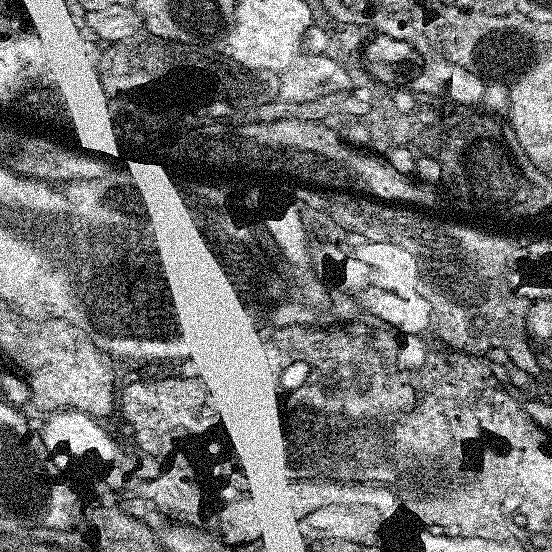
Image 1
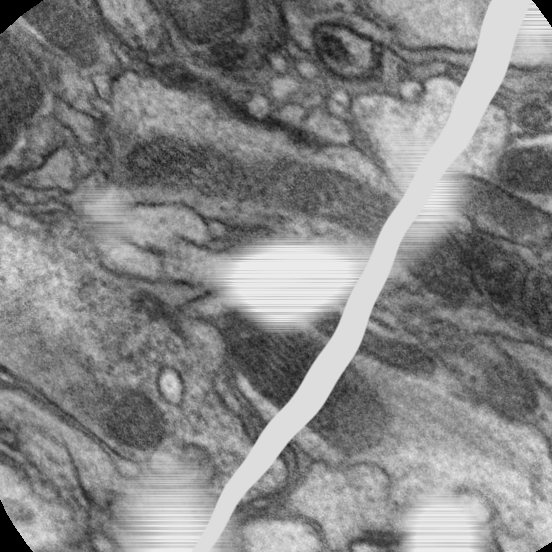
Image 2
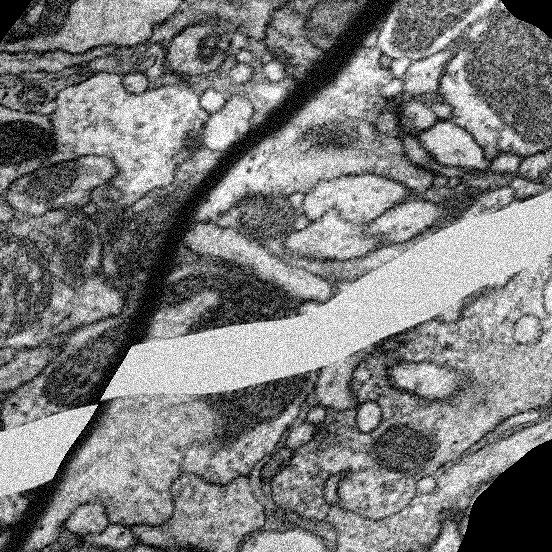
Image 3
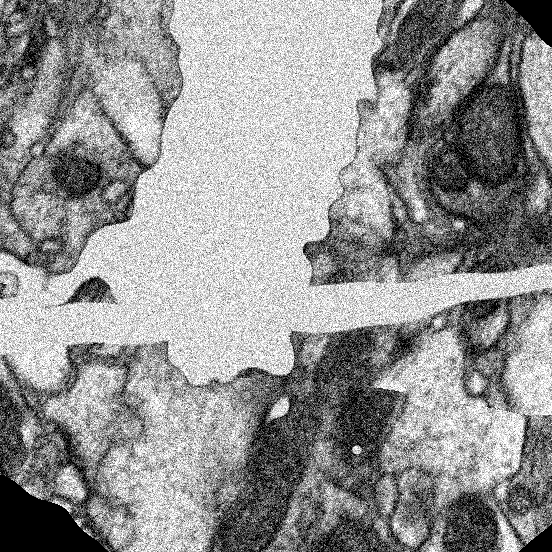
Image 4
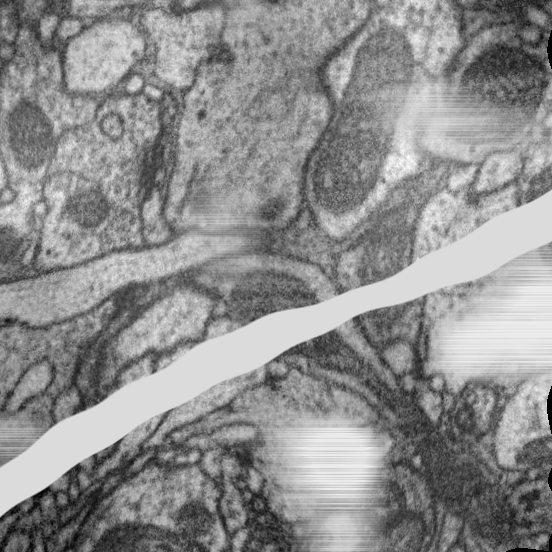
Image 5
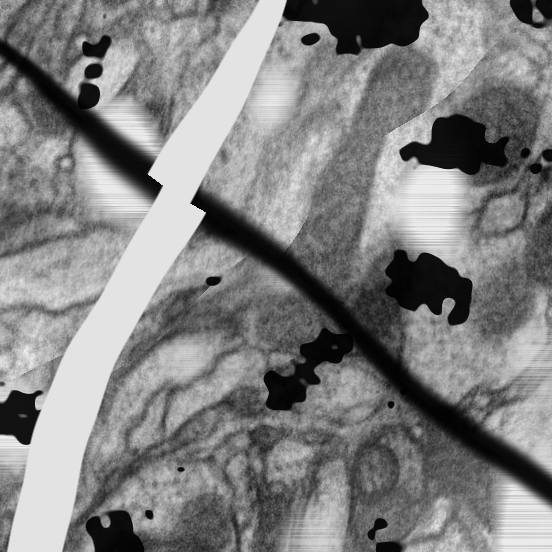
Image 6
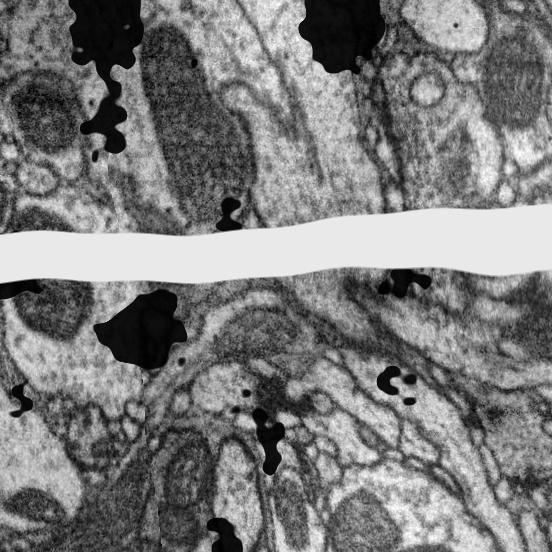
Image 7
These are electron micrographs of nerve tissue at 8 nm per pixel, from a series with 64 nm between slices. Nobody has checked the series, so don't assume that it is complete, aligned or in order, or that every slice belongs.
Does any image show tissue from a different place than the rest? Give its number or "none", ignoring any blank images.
none

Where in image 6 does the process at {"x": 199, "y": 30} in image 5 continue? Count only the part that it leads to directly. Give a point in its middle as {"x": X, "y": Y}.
{"x": 171, "y": 42}

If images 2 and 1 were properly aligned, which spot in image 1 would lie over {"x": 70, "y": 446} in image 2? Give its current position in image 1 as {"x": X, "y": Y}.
{"x": 316, "y": 505}

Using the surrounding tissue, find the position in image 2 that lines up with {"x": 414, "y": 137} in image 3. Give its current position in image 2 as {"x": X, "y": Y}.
{"x": 96, "y": 163}

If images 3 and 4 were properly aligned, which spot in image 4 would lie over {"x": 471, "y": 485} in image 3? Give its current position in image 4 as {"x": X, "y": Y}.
{"x": 24, "y": 115}

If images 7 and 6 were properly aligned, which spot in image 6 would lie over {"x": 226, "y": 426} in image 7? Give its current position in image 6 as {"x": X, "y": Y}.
{"x": 341, "y": 428}

